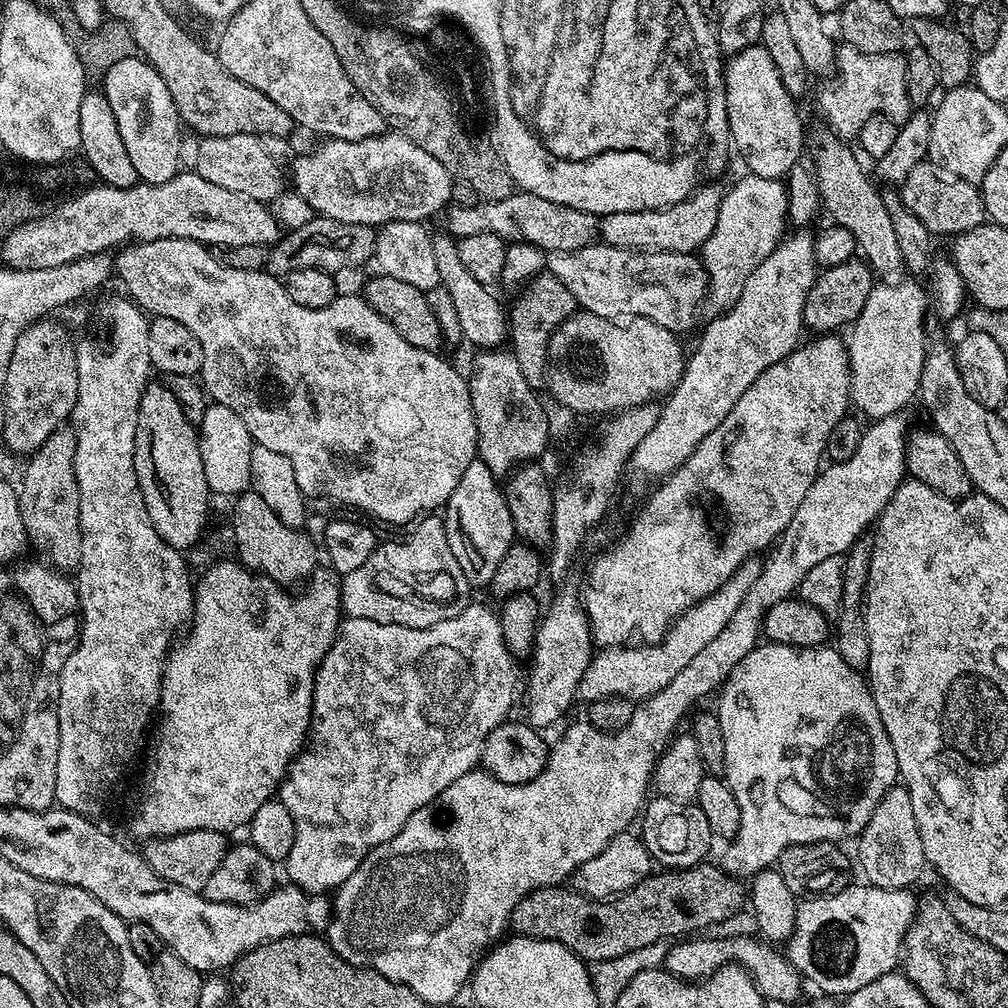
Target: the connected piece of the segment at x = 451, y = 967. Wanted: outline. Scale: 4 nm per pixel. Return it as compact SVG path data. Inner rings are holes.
M888 416L885 420L871 421L864 429L862 442L858 442L858 450L854 450L854 458L846 458L846 462L829 463L821 471L820 475L816 477L816 481L810 486L809 492L806 493L806 498L802 498L798 510L794 510L794 518L790 518L783 536L776 541L771 549L772 557L769 558L768 564L766 560L761 567L758 582L754 582L754 586L750 586L746 598L742 598L742 606L738 606L738 610L734 610L734 614L730 618L730 622L726 622L722 634L718 634L718 638L714 638L714 642L710 642L710 646L706 646L706 650L702 650L695 658L690 658L690 662L682 669L682 674L676 675L674 682L662 686L662 690L658 690L658 694L637 703L630 722L626 726L622 726L622 730L600 732L587 722L570 725L565 730L564 737L557 744L551 745L548 761L542 774L538 774L538 778L525 784L504 784L483 770L473 770L462 774L462 778L450 782L450 786L446 786L446 790L442 790L442 794L438 794L438 798L434 798L426 806L422 806L422 810L414 810L414 814L410 814L406 826L402 826L402 830L398 834L394 834L394 838L390 838L390 842L382 842L374 850L370 850L364 861L358 866L358 870L354 870L354 874L350 874L350 878L346 878L346 882L341 884L335 893L337 896L336 900L334 896L334 915L329 919L326 929L328 945L355 968L373 968L378 974L414 990L414 994L418 994L418 998L422 998L425 1005L450 1003L459 994L460 987L463 984L465 987L471 981L476 971L476 965L484 959L489 949L505 935L504 931L506 933L509 931L514 906L518 906L518 902L522 902L522 898L526 898L526 894L539 888L563 885L572 873L579 870L582 862L590 862L590 858L594 858L594 854L601 852L615 836L629 831L633 827L632 819L636 816L636 820L645 807L646 797L649 795L647 792L650 792L650 777L653 775L656 761L668 747L670 737L677 731L675 728L679 726L680 719L691 710L695 700L710 695L712 691L713 695L717 690L723 688L726 678L732 673L734 666L738 666L738 662L742 662L742 658L746 658L746 654L750 654L750 650L754 650L756 645L761 643L764 615L768 613L770 606L778 606L778 602L789 599L795 593L792 591L795 588L797 591L803 585L806 574L810 574L810 570L814 570L814 566L817 566L818 563L824 562L831 555L844 556L848 549L867 533L864 531L867 528L869 531L879 520L880 512L886 506L886 502L890 502L894 490L898 490L898 486L906 479L906 452L903 447L896 448L896 422L898 422L896 416Z

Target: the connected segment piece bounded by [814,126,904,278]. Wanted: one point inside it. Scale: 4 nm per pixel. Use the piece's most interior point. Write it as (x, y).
(846, 192)

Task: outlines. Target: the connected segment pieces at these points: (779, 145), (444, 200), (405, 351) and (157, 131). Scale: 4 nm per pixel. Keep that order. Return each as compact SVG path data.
M763 46L750 47L733 55L723 65L724 70L724 97L728 111L728 135L733 149L740 151L744 164L749 173L762 178L778 180L787 177L793 168L801 163L800 155L804 152L804 124L796 120L800 112L796 109L797 101L788 93L786 86L782 86L782 78L778 78L778 66L774 66L774 58L764 58L767 50Z
M391 130L380 133L376 136L371 136L366 139L348 140L348 139L325 139L323 144L318 150L312 154L300 155L292 164L292 176L290 172L290 180L293 189L302 197L308 205L323 217L338 220L344 223L360 223L362 225L368 225L373 228L378 228L381 224L389 224L390 221L427 221L426 218L439 213L442 209L446 208L452 198L452 185L454 178L449 174L444 166L438 159L434 158L428 151L423 150L422 147L414 143L408 136L405 136L402 132L391 132Z
M162 238L154 242L132 242L119 249L114 256L114 272L124 283L124 288L132 303L143 308L149 317L174 318L174 322L182 322L194 338L198 338L198 346L202 346L202 366L198 376L204 385L204 391L215 403L226 406L246 422L246 430L252 435L253 441L268 449L290 458L290 466L294 466L294 478L298 478L298 486L305 497L312 498L320 492L320 488L328 496L349 504L352 508L361 508L388 524L404 524L407 520L415 521L433 510L447 504L450 494L454 494L454 486L458 486L458 478L466 474L466 466L477 459L476 427L474 426L474 410L470 402L468 381L463 371L459 372L452 364L443 360L443 355L426 350L418 350L418 346L410 346L374 306L364 301L363 295L337 295L334 302L325 308L307 308L298 306L290 294L286 294L283 283L265 270L251 272L248 268L231 268L211 256L209 249L197 241L182 238Z
M132 57L116 62L103 74L102 81L102 93L114 112L120 136L139 181L152 185L168 182L181 167L182 121L161 76L146 60Z

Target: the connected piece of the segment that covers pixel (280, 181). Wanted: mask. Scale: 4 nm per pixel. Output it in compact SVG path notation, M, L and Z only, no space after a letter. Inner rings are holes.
M230 134L229 136L205 136L196 148L194 171L225 190L237 191L247 198L271 202L286 189L286 176L280 173L274 157L268 153L263 139L250 134Z

